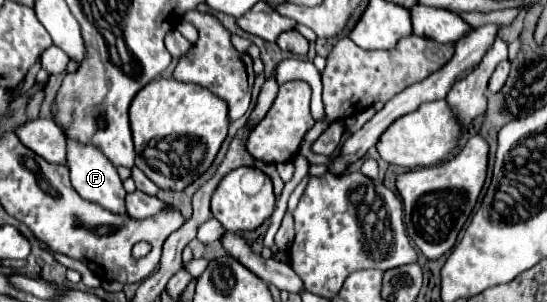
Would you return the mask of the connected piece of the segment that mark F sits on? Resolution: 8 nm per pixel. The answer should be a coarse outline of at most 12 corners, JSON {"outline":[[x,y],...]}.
{"outline":[[68,139],[68,169],[80,197],[126,215],[116,167],[92,145]]}

